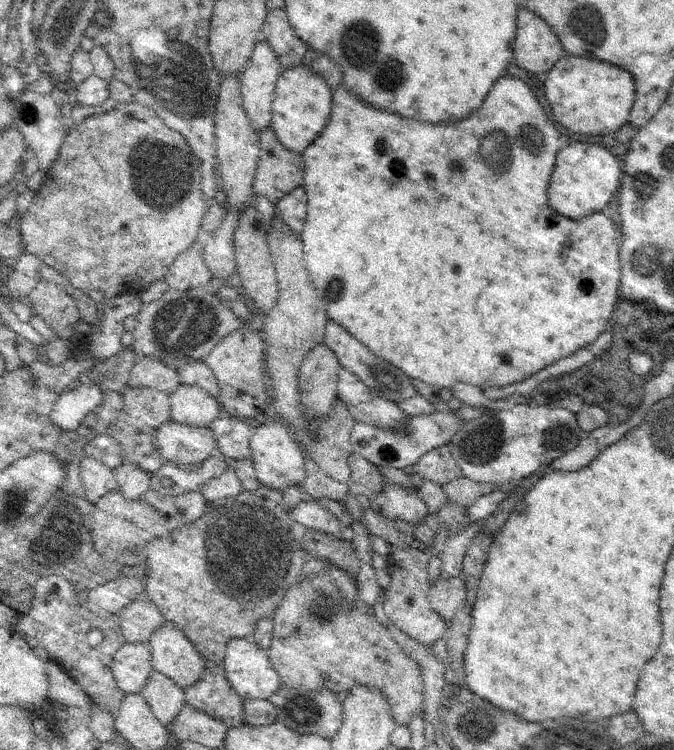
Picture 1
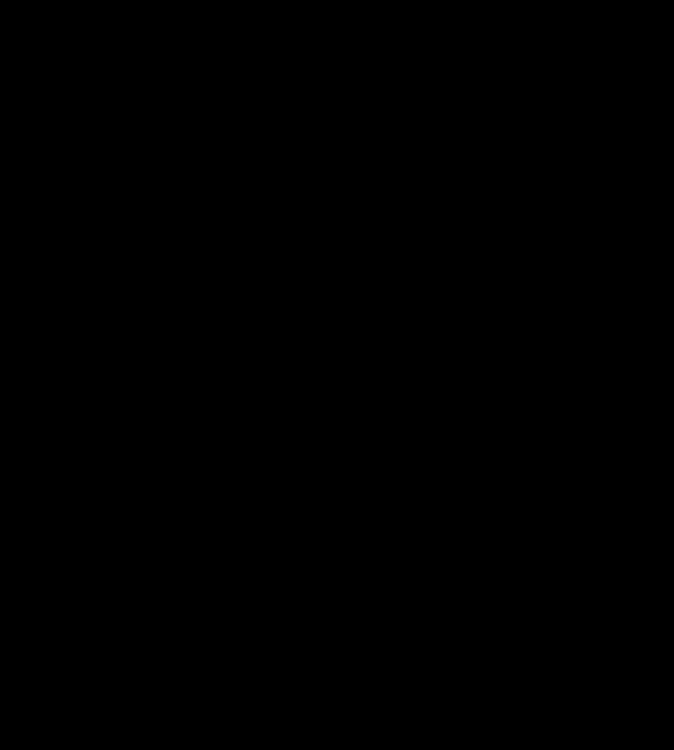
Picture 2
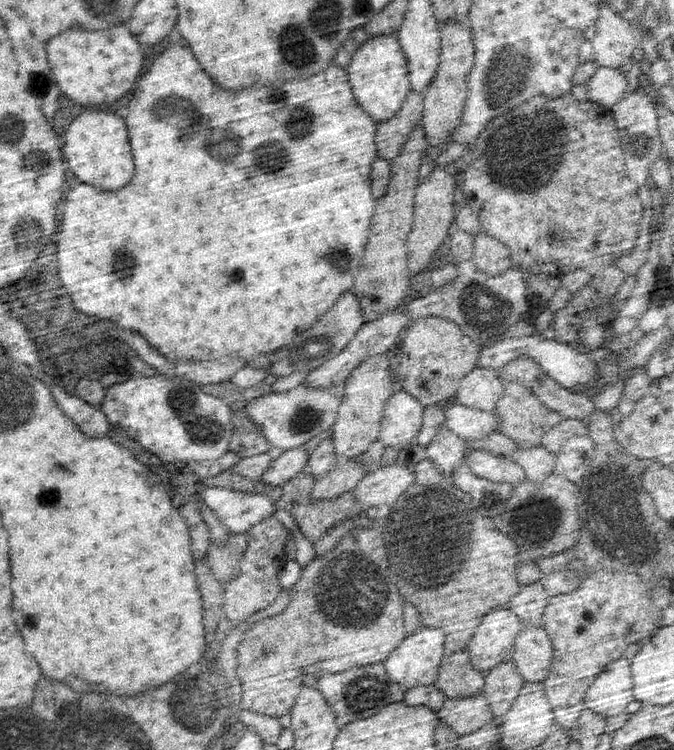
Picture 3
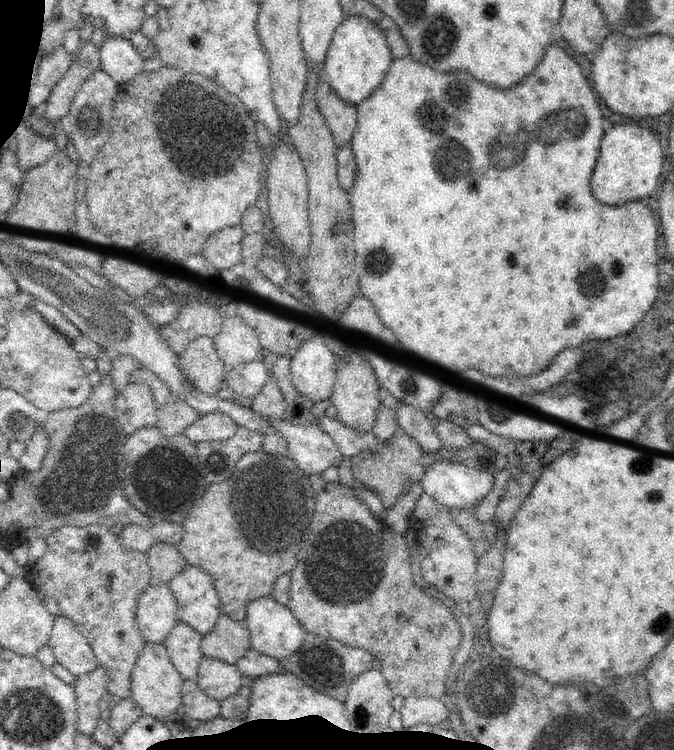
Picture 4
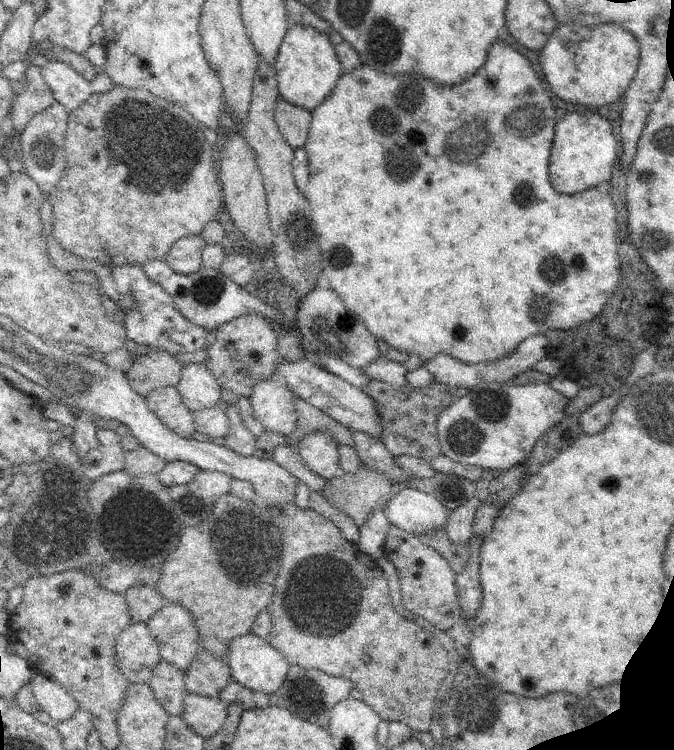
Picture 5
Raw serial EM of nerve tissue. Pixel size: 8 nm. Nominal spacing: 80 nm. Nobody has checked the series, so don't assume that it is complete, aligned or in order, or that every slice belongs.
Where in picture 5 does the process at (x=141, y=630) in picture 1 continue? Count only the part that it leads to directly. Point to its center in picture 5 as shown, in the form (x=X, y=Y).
(x=141, y=602)

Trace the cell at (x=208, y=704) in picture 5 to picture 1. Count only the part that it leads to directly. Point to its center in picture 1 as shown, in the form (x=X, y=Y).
(x=190, y=726)

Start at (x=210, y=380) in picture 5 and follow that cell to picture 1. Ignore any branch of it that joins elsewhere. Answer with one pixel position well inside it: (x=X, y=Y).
(x=188, y=406)

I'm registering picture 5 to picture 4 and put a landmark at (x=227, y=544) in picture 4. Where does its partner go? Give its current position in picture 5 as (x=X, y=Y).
(x=202, y=584)

